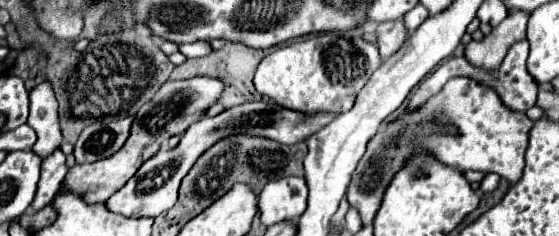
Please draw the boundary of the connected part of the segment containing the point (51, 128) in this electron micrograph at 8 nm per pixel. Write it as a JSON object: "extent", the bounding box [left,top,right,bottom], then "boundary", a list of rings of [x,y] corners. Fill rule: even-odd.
{"extent":[27,81,62,157],"boundary":[[[42,81],[30,91],[30,117],[27,123],[38,135],[38,141],[32,149],[40,157],[50,155],[62,143],[58,101],[54,97],[52,83]]]}

